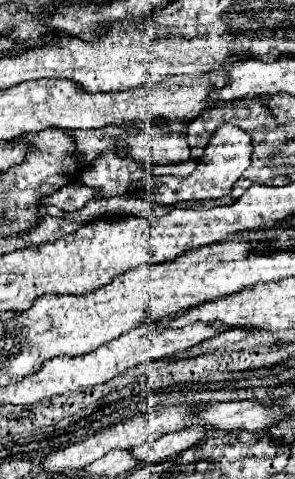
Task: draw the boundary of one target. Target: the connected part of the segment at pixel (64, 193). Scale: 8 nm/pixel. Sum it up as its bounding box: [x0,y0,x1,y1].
[46,184,94,212]

